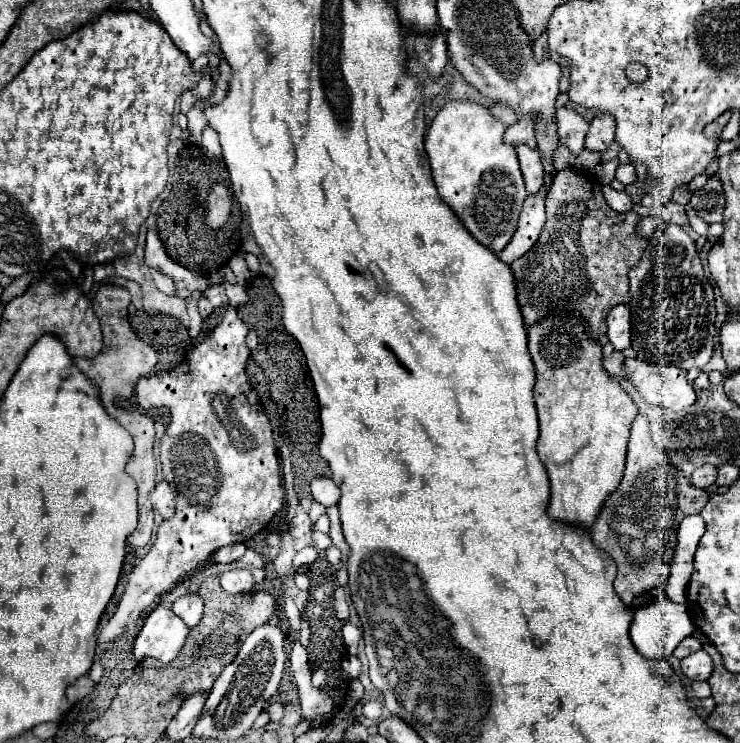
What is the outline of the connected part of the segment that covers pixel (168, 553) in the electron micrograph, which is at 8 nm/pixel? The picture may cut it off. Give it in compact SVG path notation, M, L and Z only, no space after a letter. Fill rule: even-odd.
M230 306L212 334L198 342L180 364L154 376L140 378L136 384L136 402L142 408L166 408L170 412L170 422L160 442L160 460L164 480L168 480L176 492L176 514L160 524L154 546L132 570L118 608L104 630L98 634L96 644L106 644L118 634L122 636L128 626L134 626L138 618L144 616L144 604L154 604L162 592L168 592L174 582L184 578L190 570L196 570L216 550L252 538L284 506L284 488L278 470L280 464L272 426L260 406L258 394L246 376L246 362L250 356L246 334L248 326L238 318L236 308Z

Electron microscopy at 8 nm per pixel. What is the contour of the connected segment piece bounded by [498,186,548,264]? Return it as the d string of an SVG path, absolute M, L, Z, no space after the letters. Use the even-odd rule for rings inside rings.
M540 188L540 192L530 194L524 202L522 214L520 214L520 222L518 222L518 230L514 234L514 238L510 240L508 248L504 248L504 252L498 254L498 258L506 264L512 264L512 260L518 260L520 256L524 256L524 252L528 252L546 222L546 210L544 210L544 200L546 200L546 192L548 188Z

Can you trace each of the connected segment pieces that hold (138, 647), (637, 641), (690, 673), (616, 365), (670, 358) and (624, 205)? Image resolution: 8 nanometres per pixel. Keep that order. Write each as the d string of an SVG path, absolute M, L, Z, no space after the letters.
M158 606L146 618L142 630L138 632L132 654L136 660L156 658L168 664L178 656L186 636L188 636L188 626L170 608Z
M660 600L660 602L654 602L650 606L644 606L640 610L636 610L634 614L634 620L632 620L632 626L630 626L630 638L636 646L636 650L644 656L644 658L670 658L672 652L676 650L676 646L692 636L696 630L694 626L694 620L692 616L688 614L688 608L686 604L674 604L670 600Z
M698 650L696 654L690 654L688 658L682 660L682 672L692 682L708 680L708 676L712 674L712 658L704 650Z
M614 352L612 356L604 358L604 368L612 374L612 376L618 376L618 378L628 378L626 374L626 368L624 368L624 354L622 352Z
M676 224L658 228L648 238L648 248L644 250L640 264L636 264L636 268L632 268L628 276L630 276L630 294L632 294L632 302L630 302L632 348L636 350L638 358L656 364L672 364L682 370L690 370L692 366L702 368L714 352L714 336L716 336L714 288L704 274L694 240L686 234L686 230Z
M602 186L602 192L604 192L606 204L612 206L612 210L616 210L620 214L632 210L632 196L626 190L616 192L612 186Z

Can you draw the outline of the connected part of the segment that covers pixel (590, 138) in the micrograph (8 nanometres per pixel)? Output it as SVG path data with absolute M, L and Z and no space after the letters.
M596 114L586 134L586 148L594 152L604 152L614 142L614 132L616 132L616 120L608 114Z

